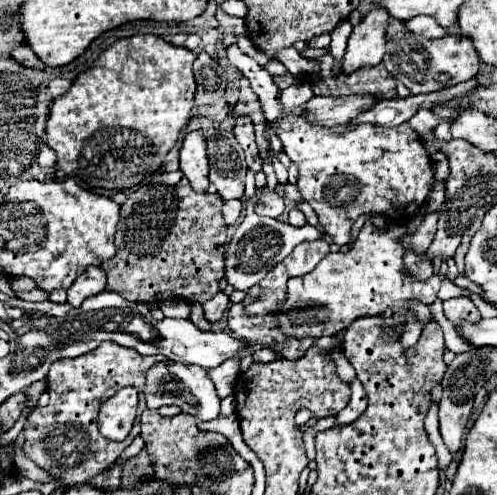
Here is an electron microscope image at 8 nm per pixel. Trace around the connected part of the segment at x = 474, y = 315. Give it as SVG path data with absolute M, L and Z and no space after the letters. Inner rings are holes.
M458 297L458 299L448 299L444 301L444 315L456 323L456 321L478 321L480 319L480 313L478 309L474 307L472 299L470 297Z

